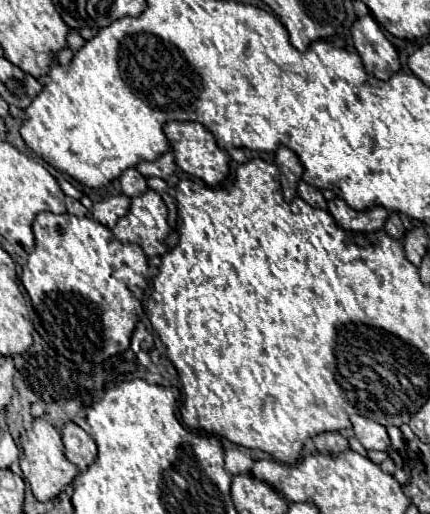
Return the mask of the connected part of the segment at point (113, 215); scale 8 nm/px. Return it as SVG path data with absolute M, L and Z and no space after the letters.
M116 195L116 197L104 199L100 203L94 203L92 217L96 221L100 221L102 225L106 225L106 227L112 229L116 225L116 221L128 213L128 207L130 207L130 197Z

